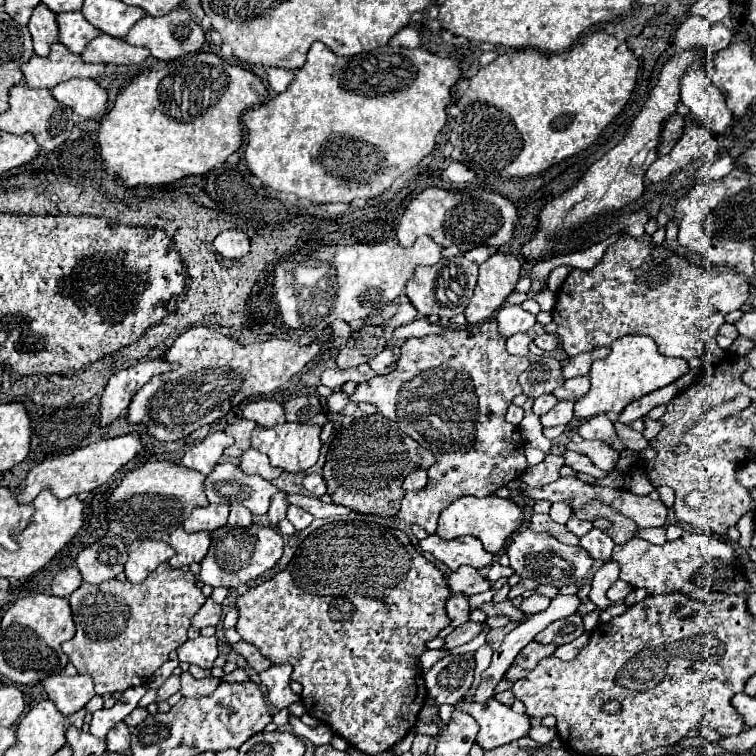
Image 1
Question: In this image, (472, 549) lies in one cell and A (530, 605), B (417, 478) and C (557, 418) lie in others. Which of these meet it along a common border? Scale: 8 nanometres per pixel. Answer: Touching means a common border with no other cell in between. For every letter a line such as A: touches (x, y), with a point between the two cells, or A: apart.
A: apart
B: apart
C: apart

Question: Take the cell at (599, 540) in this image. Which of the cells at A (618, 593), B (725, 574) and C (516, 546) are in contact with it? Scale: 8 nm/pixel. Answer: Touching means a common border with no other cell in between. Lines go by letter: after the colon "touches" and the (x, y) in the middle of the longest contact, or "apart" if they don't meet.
A: apart
B: touches (612, 551)
C: touches (587, 552)

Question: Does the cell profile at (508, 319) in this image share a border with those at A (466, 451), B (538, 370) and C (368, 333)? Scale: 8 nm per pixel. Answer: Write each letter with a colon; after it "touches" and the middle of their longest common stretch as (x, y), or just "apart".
A: touches (498, 328)
B: apart
C: apart

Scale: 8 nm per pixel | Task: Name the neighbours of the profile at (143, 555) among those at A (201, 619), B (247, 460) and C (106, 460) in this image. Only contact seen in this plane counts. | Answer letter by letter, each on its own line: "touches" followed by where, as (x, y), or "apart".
A: apart
B: apart
C: apart

